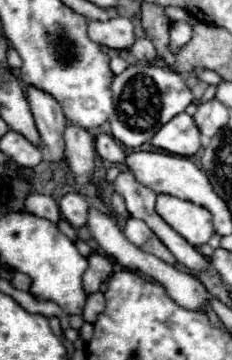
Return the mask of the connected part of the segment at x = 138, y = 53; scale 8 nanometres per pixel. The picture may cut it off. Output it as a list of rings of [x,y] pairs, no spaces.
[[[146,37],[136,39],[134,45],[130,47],[130,53],[132,53],[138,61],[142,61],[142,63],[150,63],[150,61],[156,59],[156,49],[154,49],[152,41],[146,39]]]

